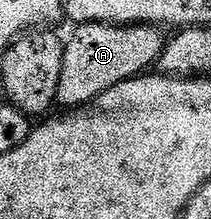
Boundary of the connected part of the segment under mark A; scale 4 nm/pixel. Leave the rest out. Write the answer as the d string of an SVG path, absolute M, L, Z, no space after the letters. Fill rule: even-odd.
M88 23L73 30L60 67L60 85L57 104L62 107L81 107L95 101L104 91L133 77L143 76L146 69L155 66L167 38L157 25L105 25Z

